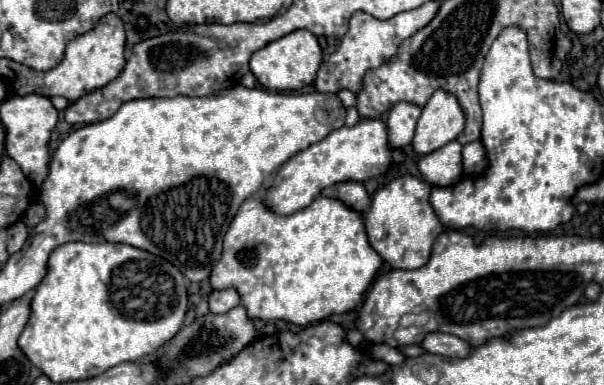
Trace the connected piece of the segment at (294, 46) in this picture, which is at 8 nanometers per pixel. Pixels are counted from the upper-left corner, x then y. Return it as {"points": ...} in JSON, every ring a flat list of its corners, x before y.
{"points":[[294,30,270,44,266,44,262,50,254,52,250,58,250,70,254,72,256,80,266,90,302,90,304,86,310,86,316,78,316,72,322,64,322,48,318,44,318,38,308,30]]}

